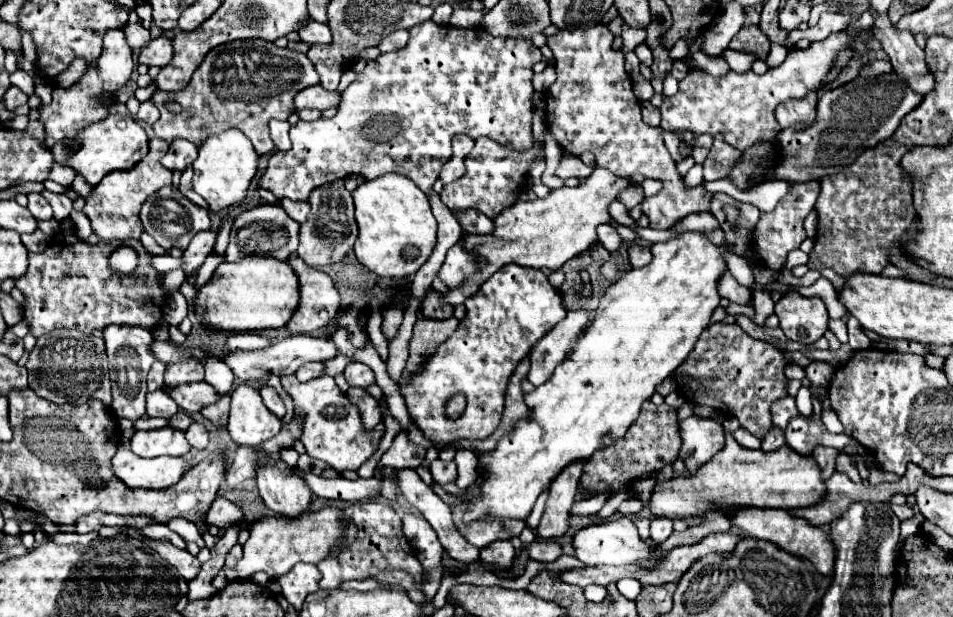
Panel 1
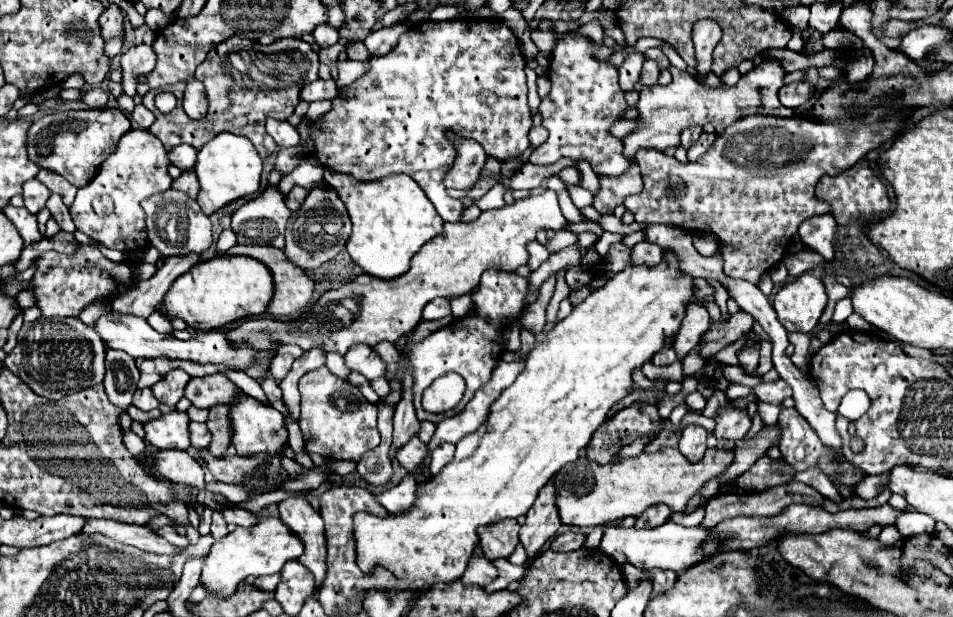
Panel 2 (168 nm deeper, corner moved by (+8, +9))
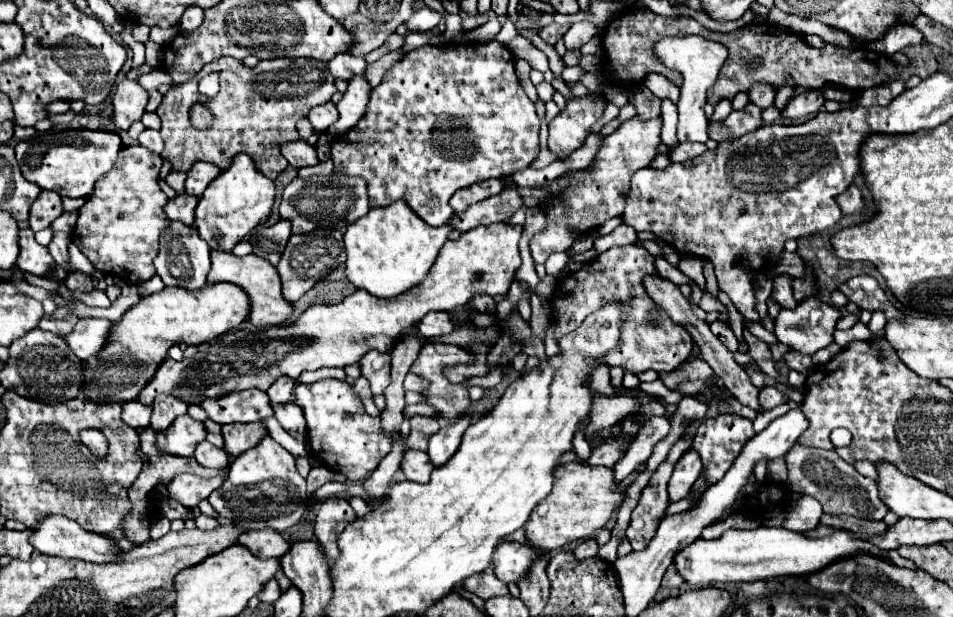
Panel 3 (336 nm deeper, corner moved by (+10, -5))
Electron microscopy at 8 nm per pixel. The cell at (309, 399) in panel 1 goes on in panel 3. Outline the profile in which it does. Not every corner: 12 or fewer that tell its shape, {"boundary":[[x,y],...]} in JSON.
{"boundary":[[297,384],[311,456],[357,482],[389,454],[353,386]]}

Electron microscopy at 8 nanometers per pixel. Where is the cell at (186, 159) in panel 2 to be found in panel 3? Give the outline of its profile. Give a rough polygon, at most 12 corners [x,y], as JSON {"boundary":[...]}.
{"boundary":[[207,162],[187,170],[185,192],[201,196],[221,170]]}

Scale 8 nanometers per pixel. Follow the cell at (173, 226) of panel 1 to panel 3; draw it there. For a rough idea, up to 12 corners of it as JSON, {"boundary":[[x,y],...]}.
{"boundary":[[171,220],[153,260],[165,286],[207,284],[211,248]]}

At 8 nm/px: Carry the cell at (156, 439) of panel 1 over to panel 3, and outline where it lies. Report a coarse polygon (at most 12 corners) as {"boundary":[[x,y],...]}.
{"boundary":[[189,416],[157,432],[157,450],[193,456],[205,426]]}

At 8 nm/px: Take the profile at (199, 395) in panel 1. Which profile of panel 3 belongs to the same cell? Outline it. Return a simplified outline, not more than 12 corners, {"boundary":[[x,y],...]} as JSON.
{"boundary":[[261,390],[205,398],[217,424],[257,422],[273,414]]}

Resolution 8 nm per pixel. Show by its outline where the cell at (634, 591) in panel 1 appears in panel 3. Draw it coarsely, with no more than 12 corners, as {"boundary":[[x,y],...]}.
{"boundary":[[727,530],[673,556],[687,584],[805,576],[885,552],[845,532]]}

